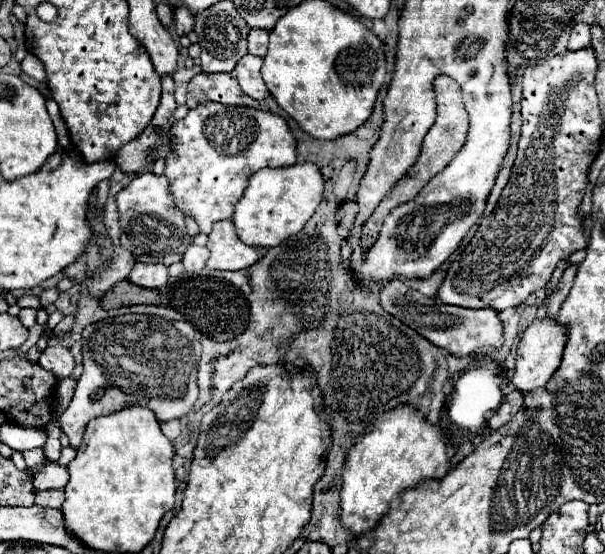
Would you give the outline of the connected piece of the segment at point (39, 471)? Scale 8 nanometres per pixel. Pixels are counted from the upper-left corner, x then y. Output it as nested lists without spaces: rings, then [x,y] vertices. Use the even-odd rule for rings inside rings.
[[[37,451],[23,453],[27,469],[33,471],[33,487],[35,491],[47,489],[63,489],[67,485],[67,469],[59,463],[37,463]]]

